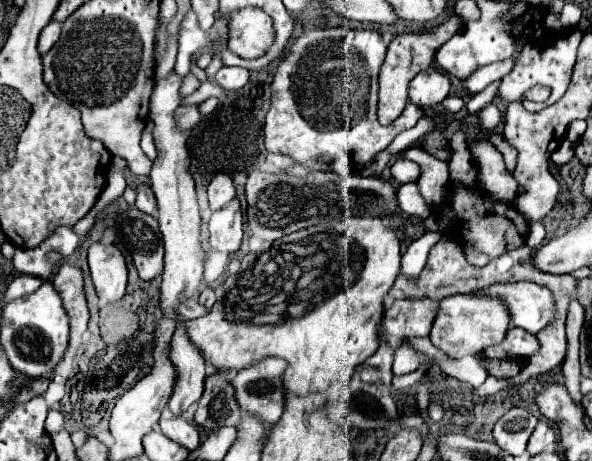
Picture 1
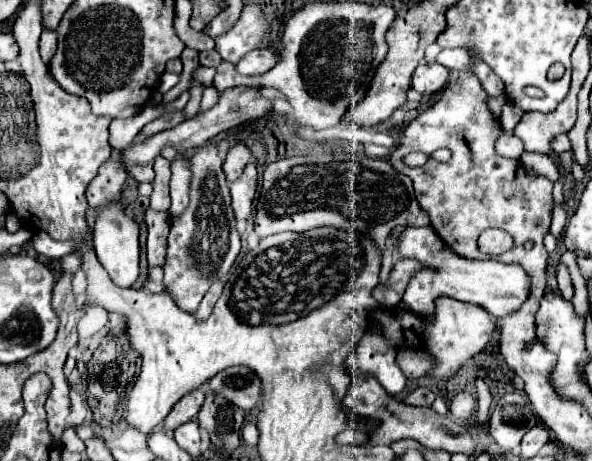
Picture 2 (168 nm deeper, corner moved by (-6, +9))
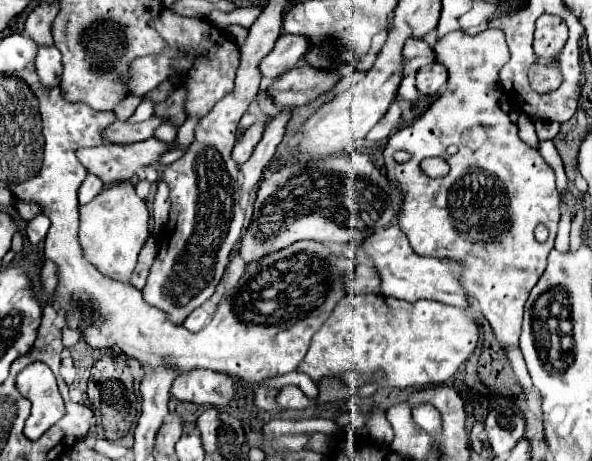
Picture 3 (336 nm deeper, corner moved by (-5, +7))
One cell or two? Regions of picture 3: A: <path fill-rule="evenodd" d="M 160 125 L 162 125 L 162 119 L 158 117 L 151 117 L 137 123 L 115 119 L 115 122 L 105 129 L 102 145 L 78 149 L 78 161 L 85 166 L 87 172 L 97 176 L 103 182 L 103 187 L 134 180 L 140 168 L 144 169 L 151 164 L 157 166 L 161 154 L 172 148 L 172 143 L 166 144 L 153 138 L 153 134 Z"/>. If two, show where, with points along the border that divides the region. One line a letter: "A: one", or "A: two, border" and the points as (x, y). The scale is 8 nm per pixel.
A: two, border (152, 138), (147, 137), (134, 143), (104, 142)

